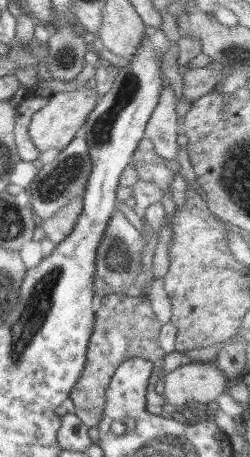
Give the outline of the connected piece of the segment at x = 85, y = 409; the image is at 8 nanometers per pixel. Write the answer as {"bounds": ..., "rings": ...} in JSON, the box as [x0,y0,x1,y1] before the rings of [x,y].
{"bounds":[70,294,167,427],"rings":[[[109,294],[97,306],[94,331],[92,331],[87,346],[87,359],[82,375],[76,381],[74,389],[70,392],[75,410],[74,414],[88,427],[99,426],[105,407],[105,392],[109,386],[115,370],[126,359],[140,357],[153,364],[153,372],[147,390],[146,410],[152,414],[160,415],[162,408],[167,408],[166,400],[156,393],[156,385],[163,376],[163,362],[165,352],[160,347],[158,334],[161,324],[147,296],[130,297],[123,294]]]}

